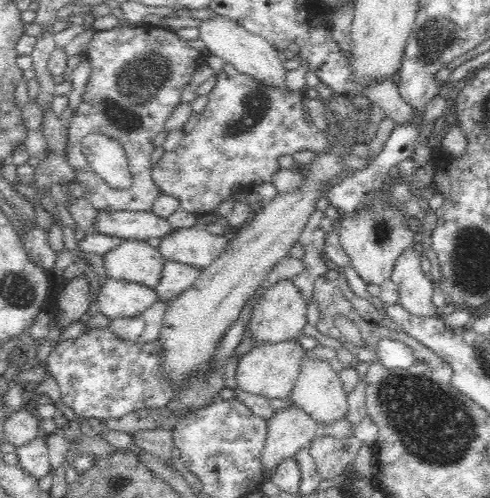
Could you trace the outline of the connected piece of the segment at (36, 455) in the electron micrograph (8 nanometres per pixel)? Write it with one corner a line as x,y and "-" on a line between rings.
43,434
28,442
26,446
17,447
15,453
19,458
20,466
30,476
40,480
50,474
51,464

